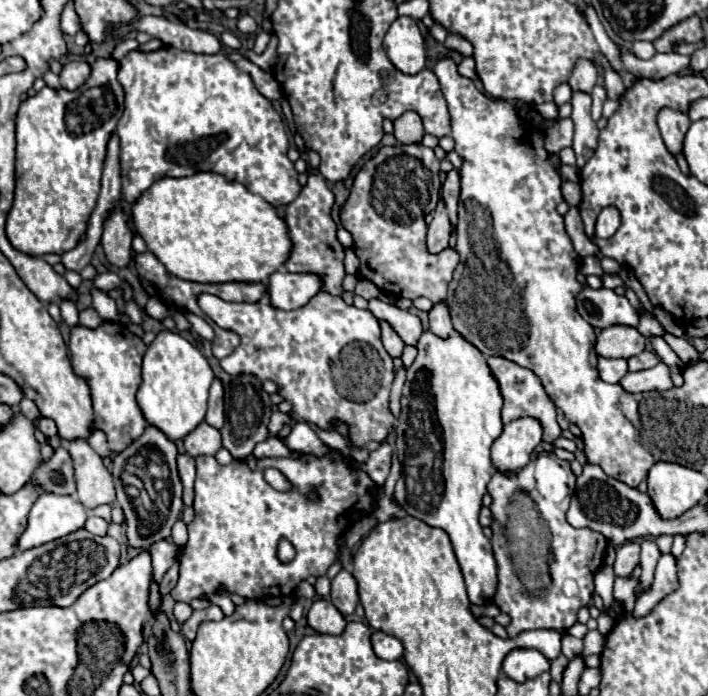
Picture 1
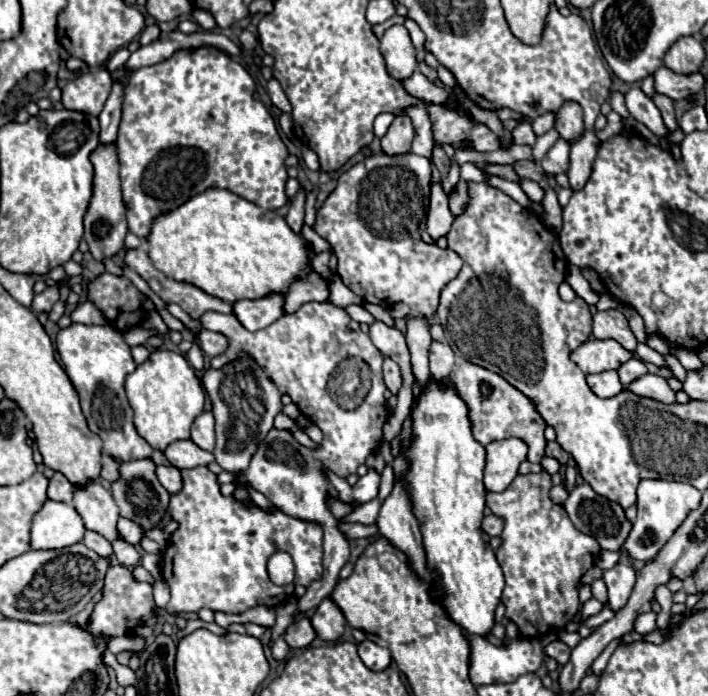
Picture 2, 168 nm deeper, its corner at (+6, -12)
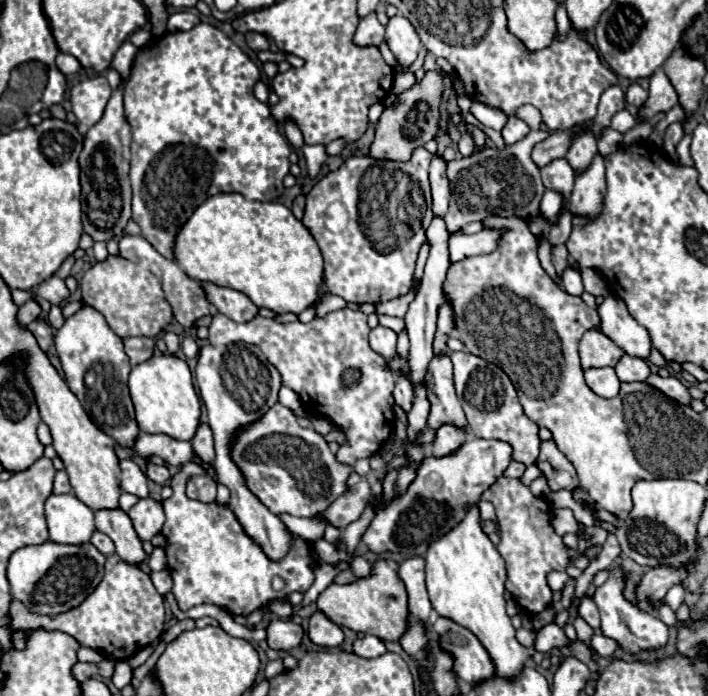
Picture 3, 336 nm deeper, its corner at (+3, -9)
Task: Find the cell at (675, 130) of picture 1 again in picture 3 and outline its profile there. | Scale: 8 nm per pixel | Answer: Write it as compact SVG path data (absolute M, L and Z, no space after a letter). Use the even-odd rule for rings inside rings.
M632 83L632 85L628 87L628 91L626 91L626 101L628 101L628 103L640 107L640 105L644 105L646 99L648 99L648 91L646 91L644 87L640 87L638 83Z

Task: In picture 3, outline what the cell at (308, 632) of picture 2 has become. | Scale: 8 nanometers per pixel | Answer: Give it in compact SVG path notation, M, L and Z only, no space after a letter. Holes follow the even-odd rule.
M272 619L270 625L266 627L266 643L270 649L276 651L290 651L300 645L302 641L302 627L294 621L284 621L284 619Z

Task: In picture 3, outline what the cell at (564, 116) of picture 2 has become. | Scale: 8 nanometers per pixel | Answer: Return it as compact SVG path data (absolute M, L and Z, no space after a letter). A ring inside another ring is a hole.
M576 133L576 137L572 137L572 145L568 149L566 161L578 175L584 169L588 169L588 165L592 163L596 153L598 153L598 149L596 149L596 139L592 137L592 133Z

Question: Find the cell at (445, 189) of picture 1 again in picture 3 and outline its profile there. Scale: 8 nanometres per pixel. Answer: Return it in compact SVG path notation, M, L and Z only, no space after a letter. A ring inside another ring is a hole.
M462 133L462 135L460 135L460 141L458 141L458 151L460 151L464 157L468 157L468 155L474 153L474 149L476 149L476 143L474 143L472 135L470 135L470 133Z

